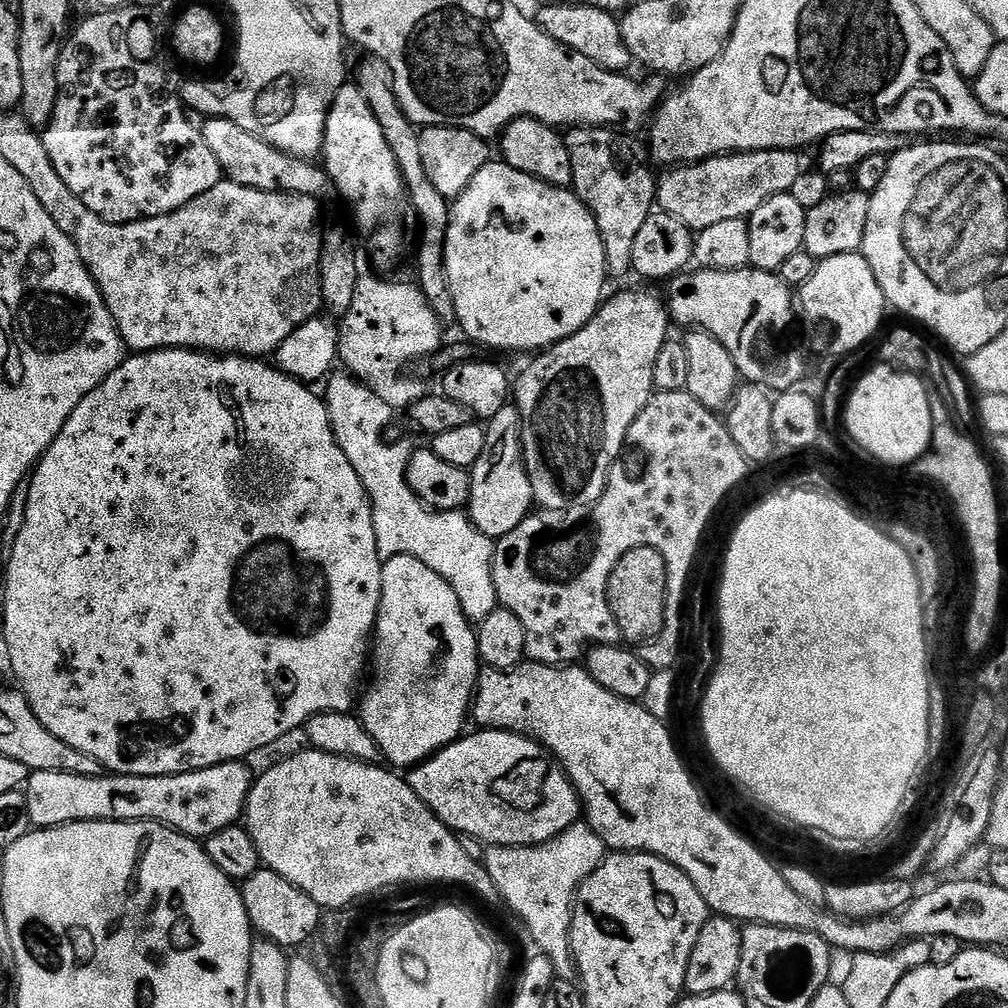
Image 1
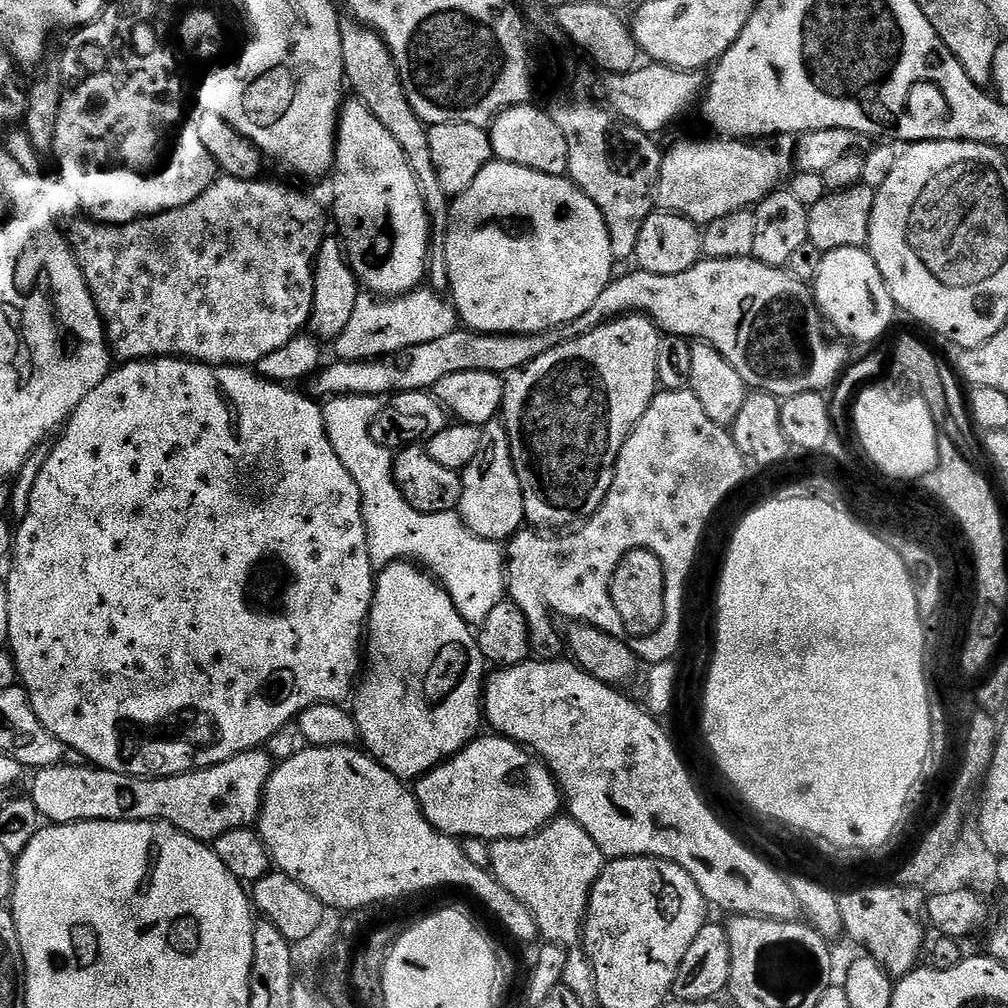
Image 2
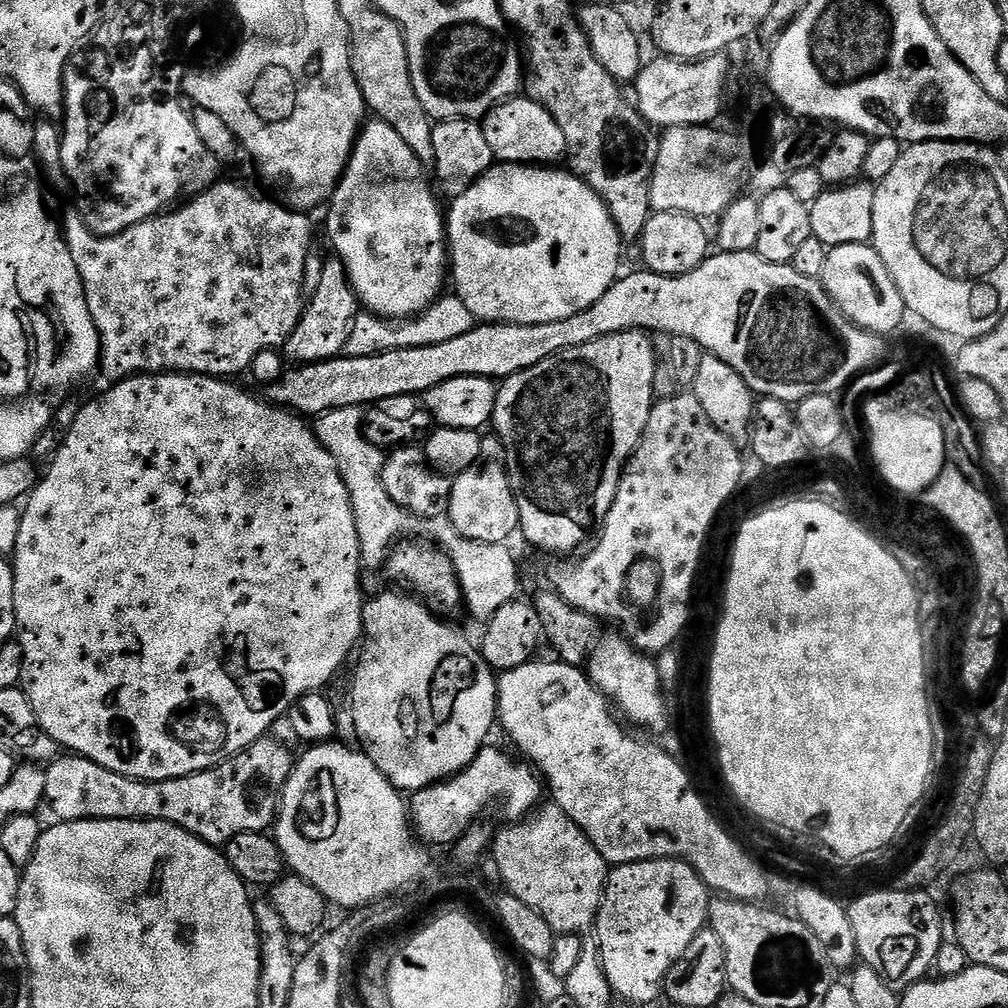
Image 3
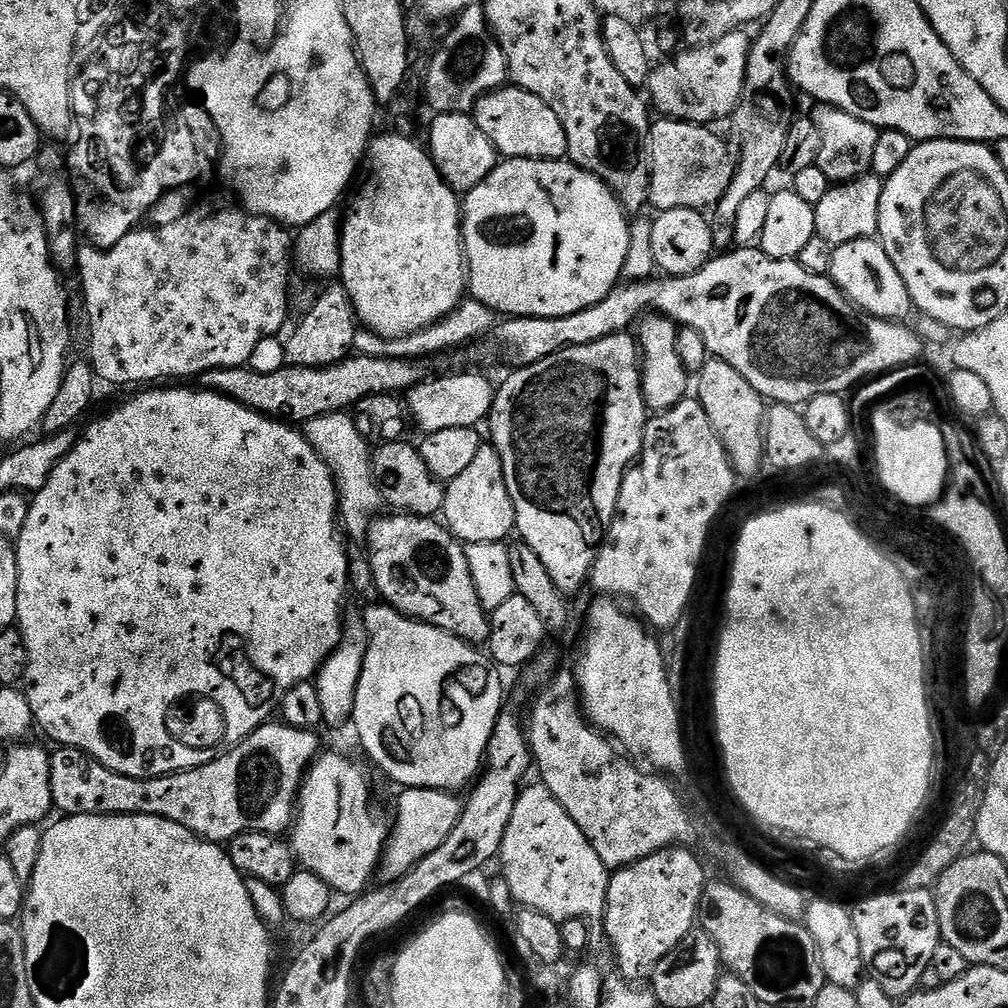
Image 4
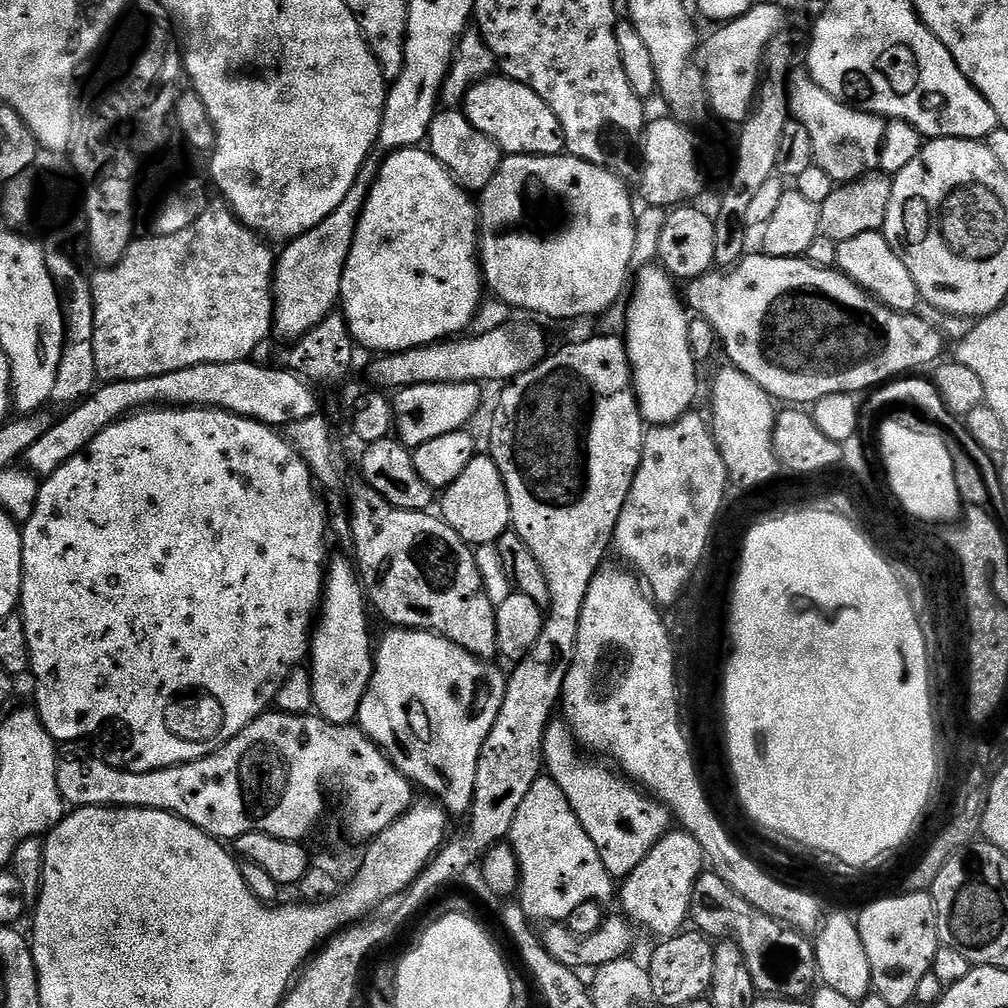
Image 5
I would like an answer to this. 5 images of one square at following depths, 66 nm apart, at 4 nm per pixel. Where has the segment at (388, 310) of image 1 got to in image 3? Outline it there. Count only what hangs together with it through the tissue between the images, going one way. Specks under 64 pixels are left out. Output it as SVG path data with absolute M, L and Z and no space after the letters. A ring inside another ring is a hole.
M455 294L441 295L440 299L435 300L419 316L399 322L386 320L382 316L375 316L373 312L361 310L358 318L354 318L354 330L350 333L350 342L346 342L346 353L354 358L366 358L383 352L393 352L399 348L434 346L438 342L450 342L450 338L466 334L475 328L477 323L476 316L470 314L470 310L466 310L466 302L462 302Z

